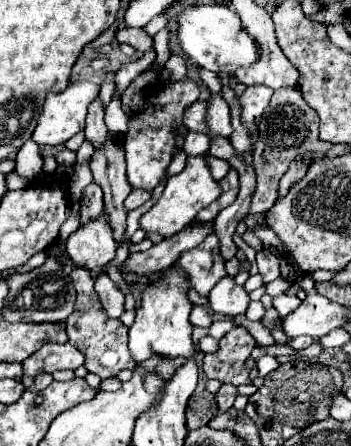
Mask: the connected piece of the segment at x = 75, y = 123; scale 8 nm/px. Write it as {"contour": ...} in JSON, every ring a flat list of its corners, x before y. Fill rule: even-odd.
{"contour":[[78,80,78,82,72,82,60,94,48,94,44,108,42,108,42,114,40,114,40,120,38,120,38,126,32,134,32,140,40,146,44,146,44,144,46,146,60,146,60,144,68,142,74,134,82,132,84,126,86,126,88,104,98,98,98,92,100,92,98,84,88,82,88,80]]}

